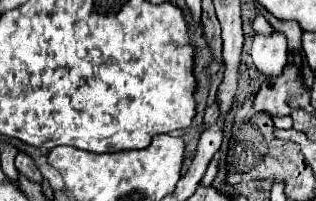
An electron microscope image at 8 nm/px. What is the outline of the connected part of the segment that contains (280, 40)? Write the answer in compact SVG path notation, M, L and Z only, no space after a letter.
M273 31L271 35L255 33L249 53L263 75L275 77L287 63L287 39L281 31Z

